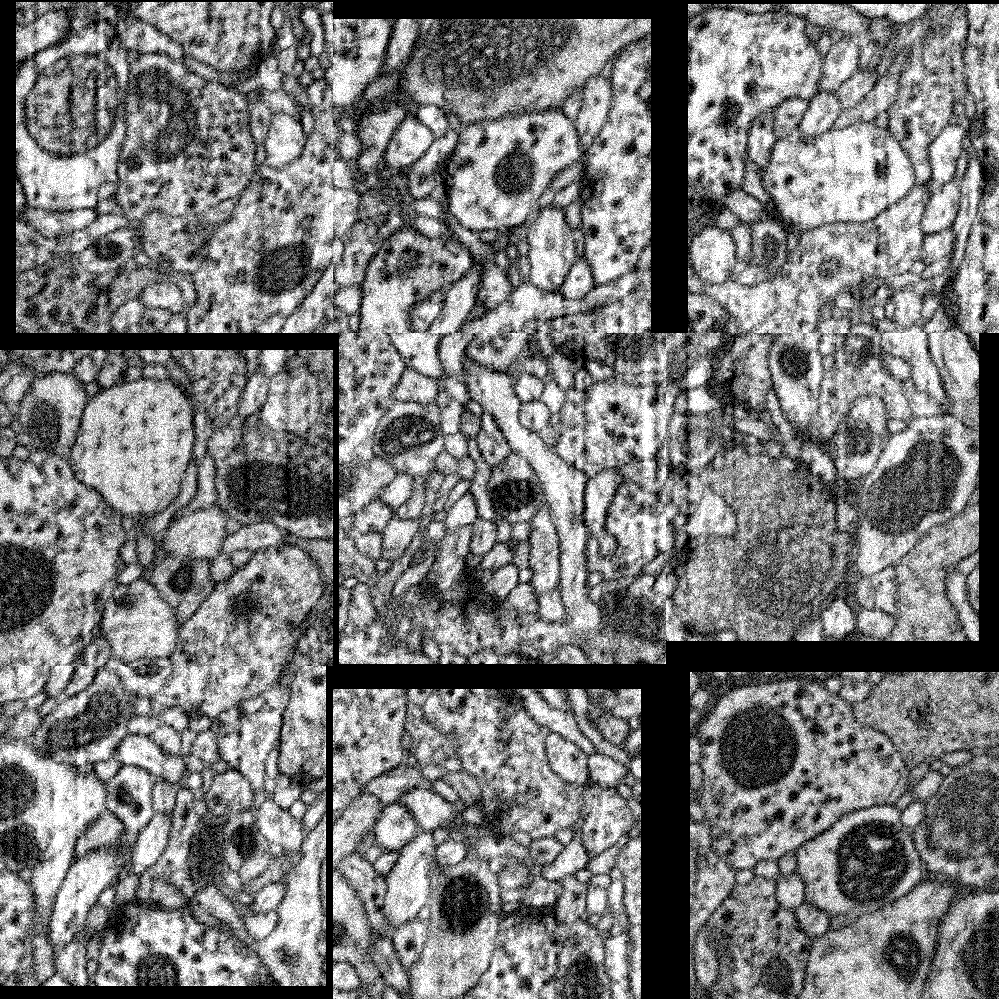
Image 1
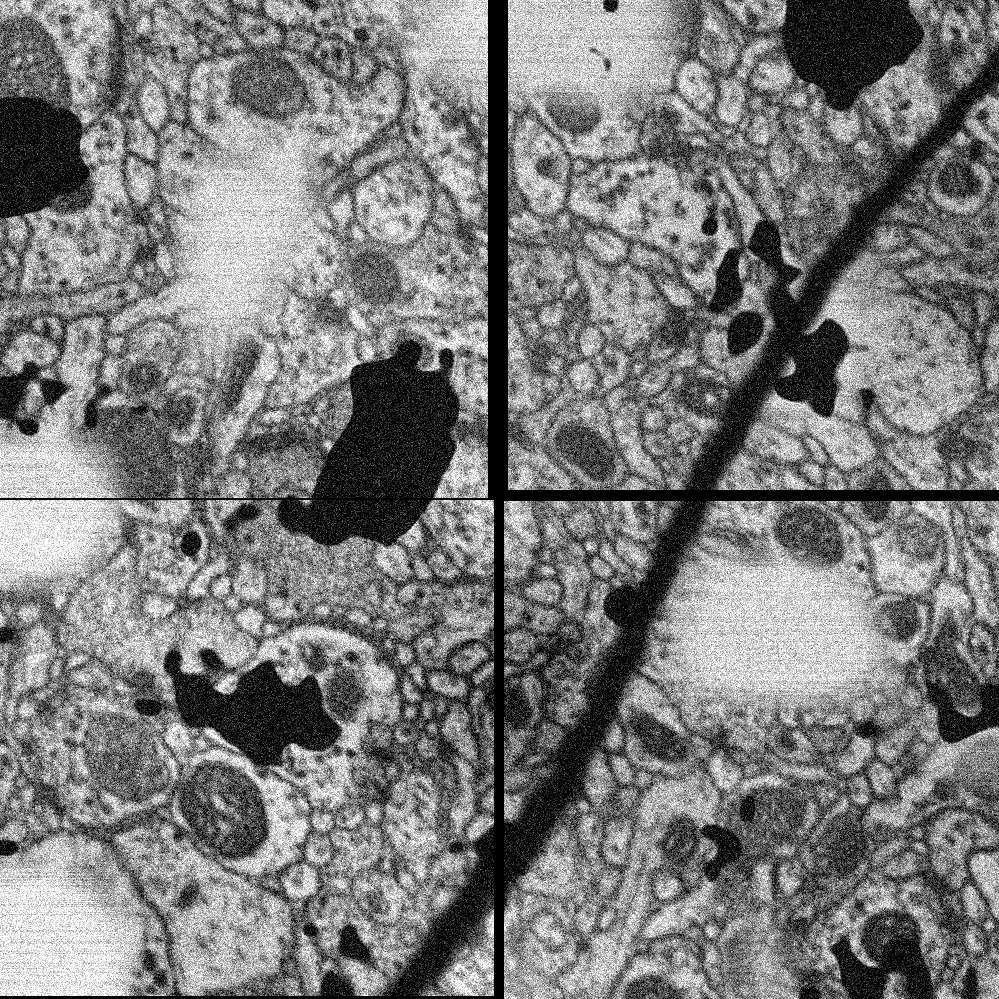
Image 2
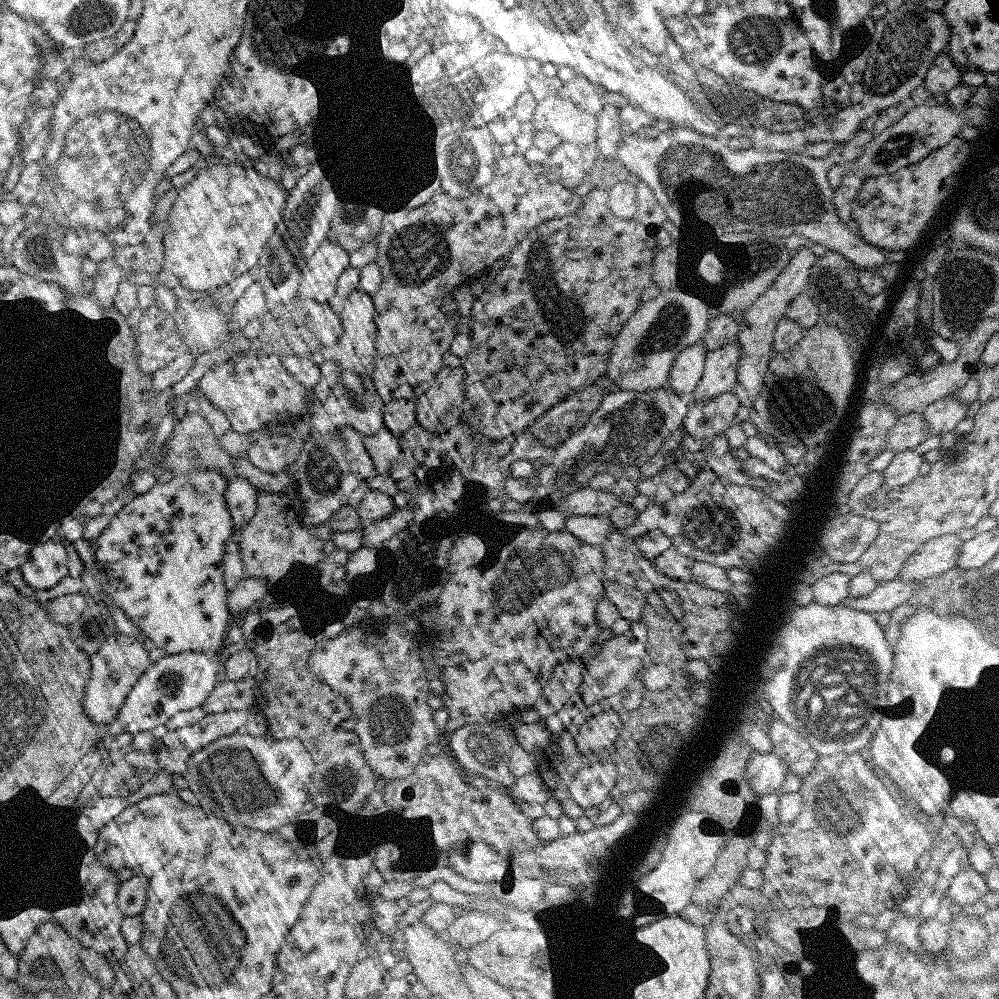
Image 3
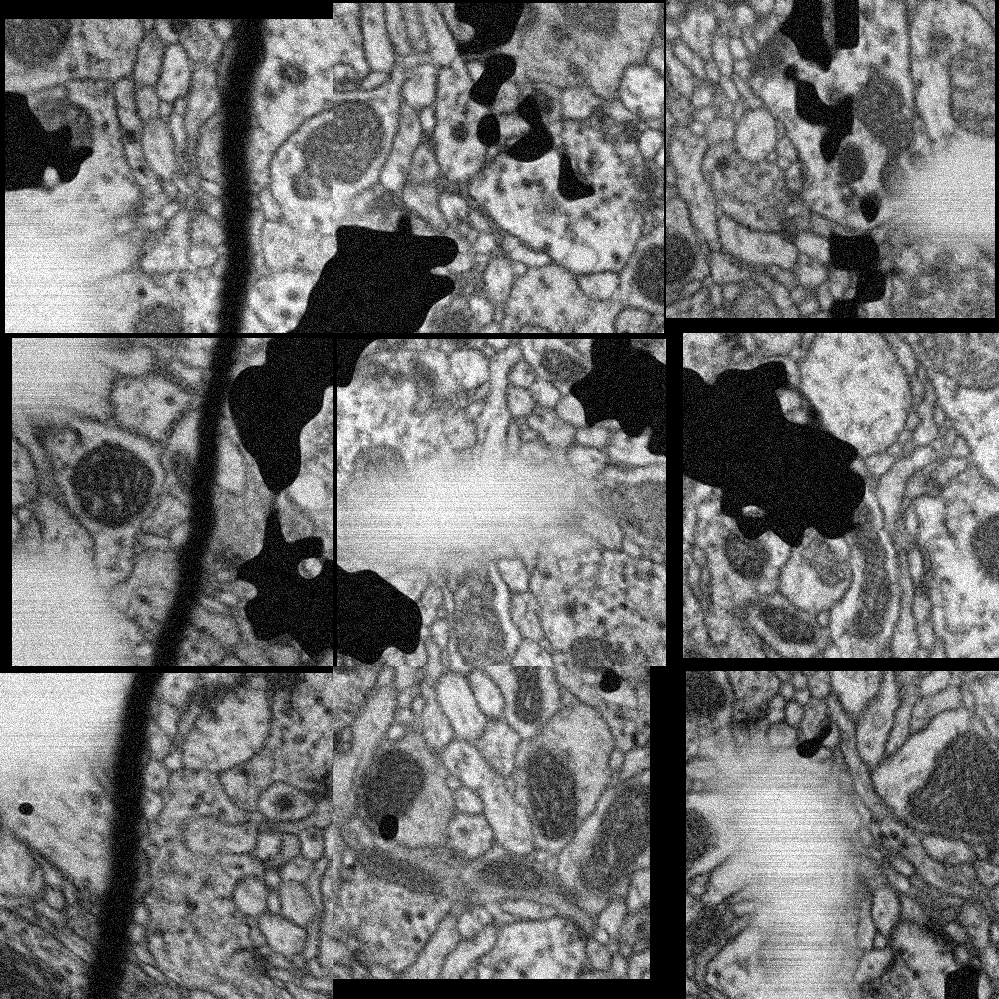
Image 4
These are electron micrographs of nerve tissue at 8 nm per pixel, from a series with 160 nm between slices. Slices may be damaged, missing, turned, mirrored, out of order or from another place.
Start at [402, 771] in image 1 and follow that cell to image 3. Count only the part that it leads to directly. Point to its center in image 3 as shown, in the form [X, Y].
[630, 424]

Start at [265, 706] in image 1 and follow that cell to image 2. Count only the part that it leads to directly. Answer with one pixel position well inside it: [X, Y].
[822, 706]

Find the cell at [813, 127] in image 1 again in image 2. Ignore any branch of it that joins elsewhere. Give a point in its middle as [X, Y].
[262, 35]

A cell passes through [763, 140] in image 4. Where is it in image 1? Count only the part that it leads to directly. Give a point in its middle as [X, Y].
[285, 139]

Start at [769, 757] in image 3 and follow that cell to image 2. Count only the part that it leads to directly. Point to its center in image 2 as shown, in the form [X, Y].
[179, 736]

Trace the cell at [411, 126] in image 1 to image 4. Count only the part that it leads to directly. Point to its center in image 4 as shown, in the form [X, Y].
[644, 90]

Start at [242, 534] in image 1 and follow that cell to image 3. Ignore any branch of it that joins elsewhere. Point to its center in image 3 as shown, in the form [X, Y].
[354, 350]

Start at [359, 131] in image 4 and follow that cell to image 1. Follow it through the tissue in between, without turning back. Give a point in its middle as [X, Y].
[711, 257]

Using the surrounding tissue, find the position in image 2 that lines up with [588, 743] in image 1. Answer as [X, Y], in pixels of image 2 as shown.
[469, 680]

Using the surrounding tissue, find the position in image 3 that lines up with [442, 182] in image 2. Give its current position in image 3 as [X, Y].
[220, 750]

